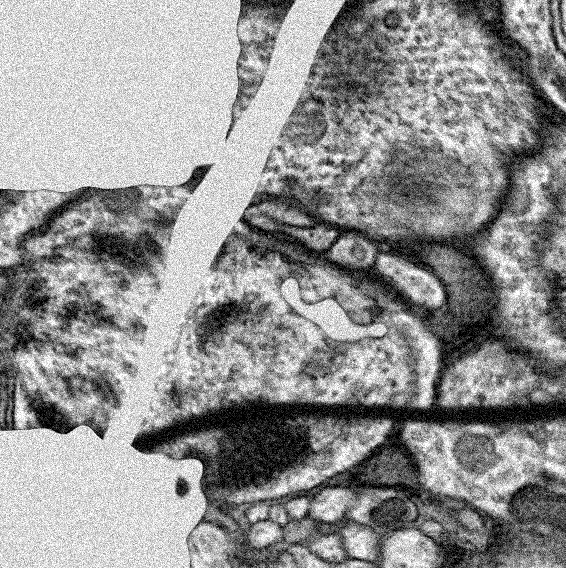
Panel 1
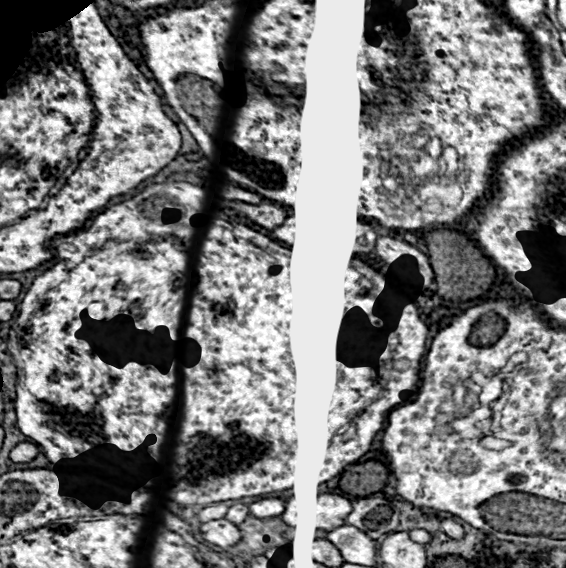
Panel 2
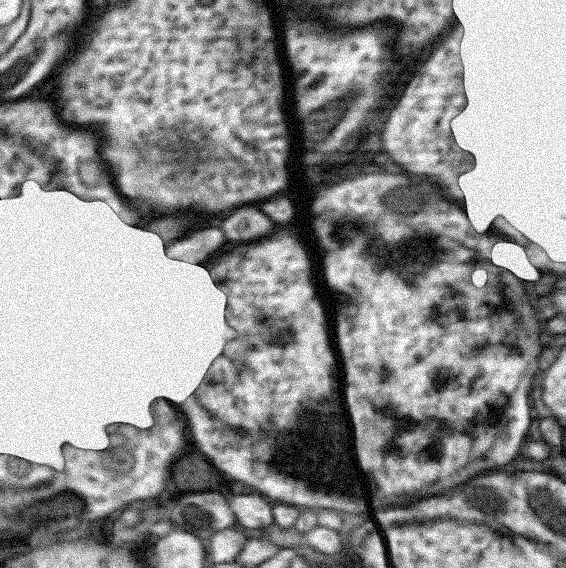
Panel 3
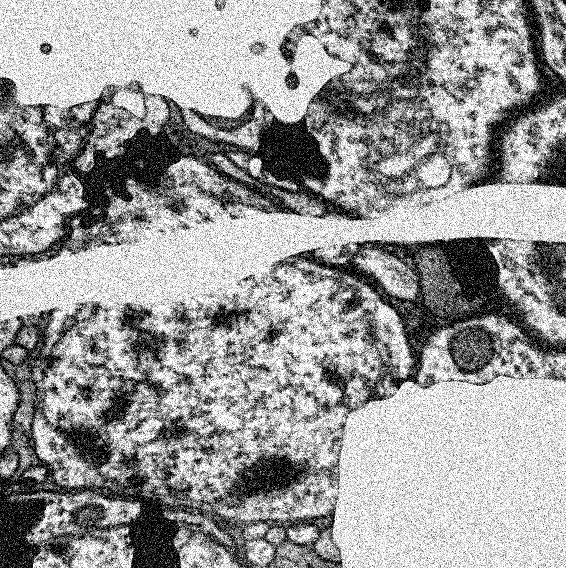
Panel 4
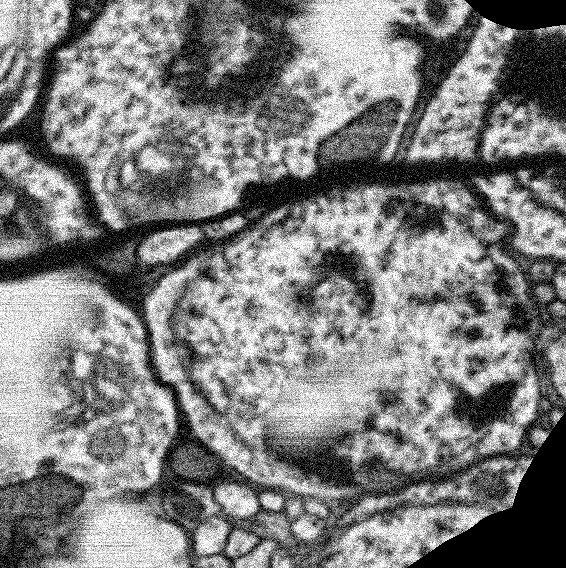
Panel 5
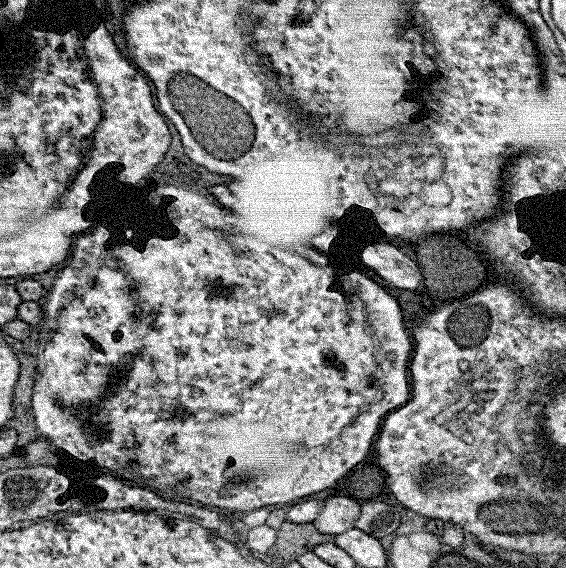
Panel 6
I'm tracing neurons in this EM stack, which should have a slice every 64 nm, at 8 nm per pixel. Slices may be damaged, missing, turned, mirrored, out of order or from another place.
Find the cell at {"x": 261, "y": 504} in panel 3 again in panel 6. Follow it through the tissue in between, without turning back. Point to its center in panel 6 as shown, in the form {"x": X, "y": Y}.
{"x": 340, "y": 514}

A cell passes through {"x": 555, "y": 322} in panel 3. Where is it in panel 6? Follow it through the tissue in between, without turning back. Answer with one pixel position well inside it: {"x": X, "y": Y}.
{"x": 19, "y": 330}

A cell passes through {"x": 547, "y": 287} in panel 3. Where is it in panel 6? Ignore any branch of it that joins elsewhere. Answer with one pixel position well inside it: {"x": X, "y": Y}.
{"x": 32, "y": 290}

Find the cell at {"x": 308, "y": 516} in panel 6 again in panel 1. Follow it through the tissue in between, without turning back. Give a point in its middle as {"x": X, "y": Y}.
{"x": 296, "y": 509}

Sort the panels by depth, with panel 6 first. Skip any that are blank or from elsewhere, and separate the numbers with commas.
6, 4, 2, 5, 1, 3

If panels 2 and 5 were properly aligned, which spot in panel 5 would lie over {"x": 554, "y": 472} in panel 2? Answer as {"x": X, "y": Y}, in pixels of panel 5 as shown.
{"x": 18, "y": 454}

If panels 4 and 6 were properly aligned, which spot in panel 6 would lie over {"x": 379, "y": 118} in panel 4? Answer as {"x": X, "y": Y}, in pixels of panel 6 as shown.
{"x": 380, "y": 139}

